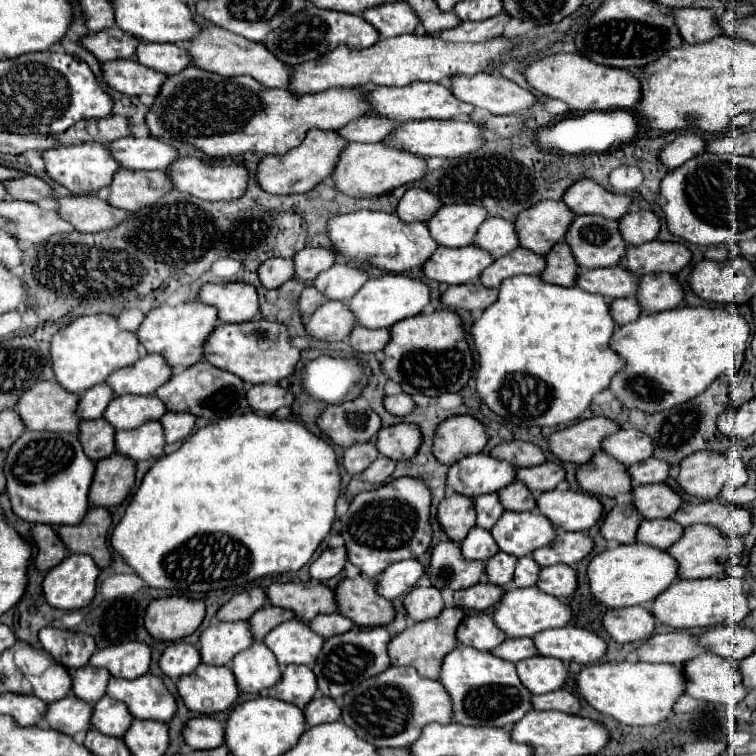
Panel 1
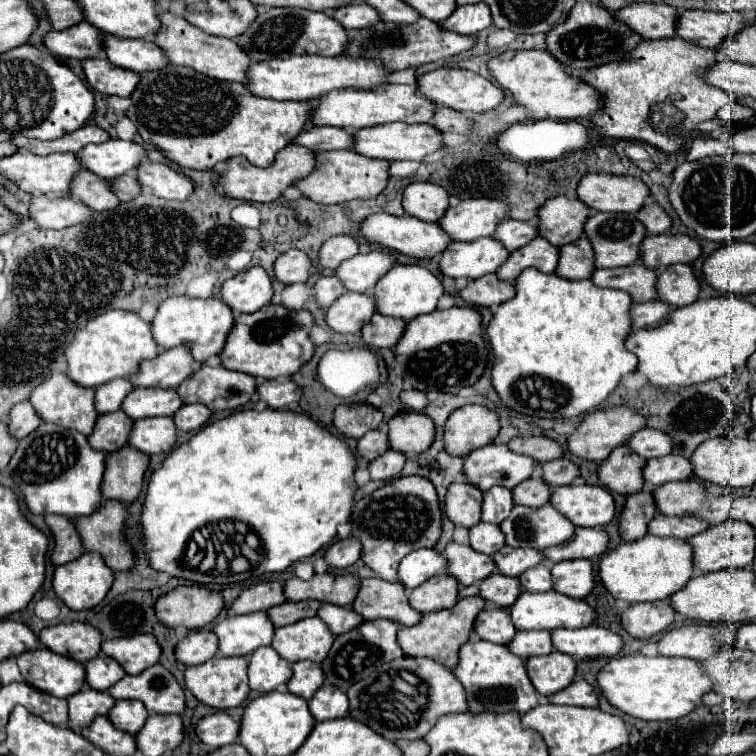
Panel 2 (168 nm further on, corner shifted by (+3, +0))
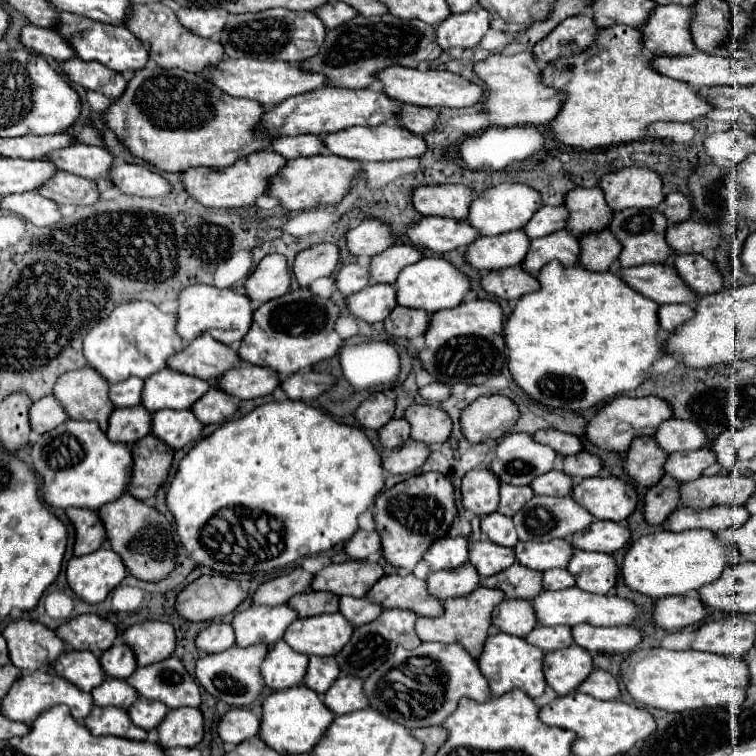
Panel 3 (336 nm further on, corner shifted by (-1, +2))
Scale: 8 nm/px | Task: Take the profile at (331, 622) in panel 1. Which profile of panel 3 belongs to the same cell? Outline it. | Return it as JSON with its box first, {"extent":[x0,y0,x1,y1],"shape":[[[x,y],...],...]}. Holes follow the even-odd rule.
{"extent":[340,597,384,627],"shape":[[[342,597],[340,599],[340,613],[356,627],[374,621],[380,613],[384,611],[384,607],[368,601],[366,597],[356,599],[356,597]]]}

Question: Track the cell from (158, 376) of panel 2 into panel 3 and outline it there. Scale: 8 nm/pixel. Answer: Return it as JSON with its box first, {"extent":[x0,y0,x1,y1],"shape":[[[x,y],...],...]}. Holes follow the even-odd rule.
{"extent":[168,333,240,381],"shape":[[[204,333],[198,339],[194,339],[190,345],[186,345],[184,351],[176,353],[176,357],[170,359],[168,367],[180,373],[188,373],[188,375],[206,379],[206,381],[216,381],[228,369],[236,367],[238,361],[240,361],[240,355],[236,349]]]}

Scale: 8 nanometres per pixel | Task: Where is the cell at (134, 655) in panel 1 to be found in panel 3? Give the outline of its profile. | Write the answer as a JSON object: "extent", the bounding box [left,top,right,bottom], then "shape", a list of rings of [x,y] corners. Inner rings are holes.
{"extent":[122,621,176,667],"shape":[[[144,621],[132,625],[122,635],[122,641],[134,649],[138,667],[164,661],[176,649],[174,627],[164,621]]]}

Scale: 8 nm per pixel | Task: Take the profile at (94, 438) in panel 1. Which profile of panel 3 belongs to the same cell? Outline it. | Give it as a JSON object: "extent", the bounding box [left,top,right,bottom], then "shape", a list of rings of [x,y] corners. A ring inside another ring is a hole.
{"extent":[106,405,152,445],"shape":[[[138,405],[138,407],[114,409],[106,435],[110,441],[132,445],[144,435],[148,435],[150,429],[152,429],[152,415],[144,405]]]}

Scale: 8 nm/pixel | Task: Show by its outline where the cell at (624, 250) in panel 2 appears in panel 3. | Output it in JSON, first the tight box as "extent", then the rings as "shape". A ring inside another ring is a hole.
{"extent":[608,209,672,267],"shape":[[[624,209],[614,215],[614,221],[608,227],[616,239],[622,243],[622,253],[618,257],[622,267],[636,267],[644,263],[666,263],[672,257],[672,249],[666,243],[668,219],[658,209]]]}

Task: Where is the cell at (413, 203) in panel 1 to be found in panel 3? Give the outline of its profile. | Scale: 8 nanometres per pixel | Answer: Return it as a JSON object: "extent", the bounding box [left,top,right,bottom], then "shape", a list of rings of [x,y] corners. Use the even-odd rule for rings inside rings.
{"extent":[414,185,472,219],"shape":[[[426,185],[414,191],[414,207],[422,215],[466,219],[470,203],[472,191],[464,185]]]}

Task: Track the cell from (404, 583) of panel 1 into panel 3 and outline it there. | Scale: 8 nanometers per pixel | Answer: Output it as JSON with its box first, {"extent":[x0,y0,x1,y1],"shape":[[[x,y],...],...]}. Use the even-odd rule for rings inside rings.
{"extent":[424,537,468,571],"shape":[[[442,537],[430,545],[424,561],[428,561],[432,571],[454,569],[468,561],[468,545],[468,537]]]}

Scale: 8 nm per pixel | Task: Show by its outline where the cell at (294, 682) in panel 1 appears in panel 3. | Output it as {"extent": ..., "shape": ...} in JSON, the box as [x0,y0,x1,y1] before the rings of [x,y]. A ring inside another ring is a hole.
{"extent":[304,655,340,695],"shape":[[[312,655],[304,683],[310,689],[314,689],[318,695],[324,695],[330,689],[330,685],[338,679],[338,675],[340,675],[340,667],[336,665],[334,657]]]}

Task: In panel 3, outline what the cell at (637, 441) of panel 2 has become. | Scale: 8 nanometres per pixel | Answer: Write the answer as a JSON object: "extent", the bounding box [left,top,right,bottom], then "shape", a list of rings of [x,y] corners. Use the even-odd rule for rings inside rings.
{"extent":[656,419,708,453],"shape":[[[668,419],[658,427],[656,441],[666,453],[674,453],[674,451],[702,449],[708,439],[704,437],[704,429],[700,429],[696,423],[682,419]]]}

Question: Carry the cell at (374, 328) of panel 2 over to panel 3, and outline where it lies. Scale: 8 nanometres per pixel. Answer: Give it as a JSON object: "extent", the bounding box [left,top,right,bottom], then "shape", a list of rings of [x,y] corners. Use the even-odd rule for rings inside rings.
{"extent":[384,307,430,339],"shape":[[[396,307],[390,317],[384,321],[384,327],[394,337],[406,337],[412,339],[416,335],[424,335],[430,325],[430,315],[420,309],[408,309],[408,307]]]}

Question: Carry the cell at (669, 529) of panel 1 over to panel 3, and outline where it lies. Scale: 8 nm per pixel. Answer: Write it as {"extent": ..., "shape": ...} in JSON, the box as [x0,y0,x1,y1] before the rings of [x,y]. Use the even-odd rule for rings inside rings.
{"extent":[670,505,750,533],"shape":[[[718,505],[708,509],[692,509],[692,507],[678,507],[670,517],[670,531],[686,531],[686,529],[710,529],[714,533],[742,527],[748,521],[750,513],[744,507],[730,507]]]}

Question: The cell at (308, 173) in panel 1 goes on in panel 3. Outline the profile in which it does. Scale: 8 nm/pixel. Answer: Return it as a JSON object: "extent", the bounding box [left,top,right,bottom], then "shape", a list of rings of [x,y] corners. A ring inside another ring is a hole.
{"extent":[180,149,286,209],"shape":[[[260,149],[256,153],[240,157],[234,165],[230,165],[222,171],[206,169],[206,167],[188,169],[188,171],[180,173],[180,181],[184,185],[184,191],[204,207],[210,207],[210,209],[248,207],[248,205],[254,205],[254,201],[260,195],[264,195],[264,191],[268,191],[268,177],[276,175],[278,169],[284,167],[284,163],[286,163],[286,159],[280,157],[278,153],[274,153],[270,149]]]}

